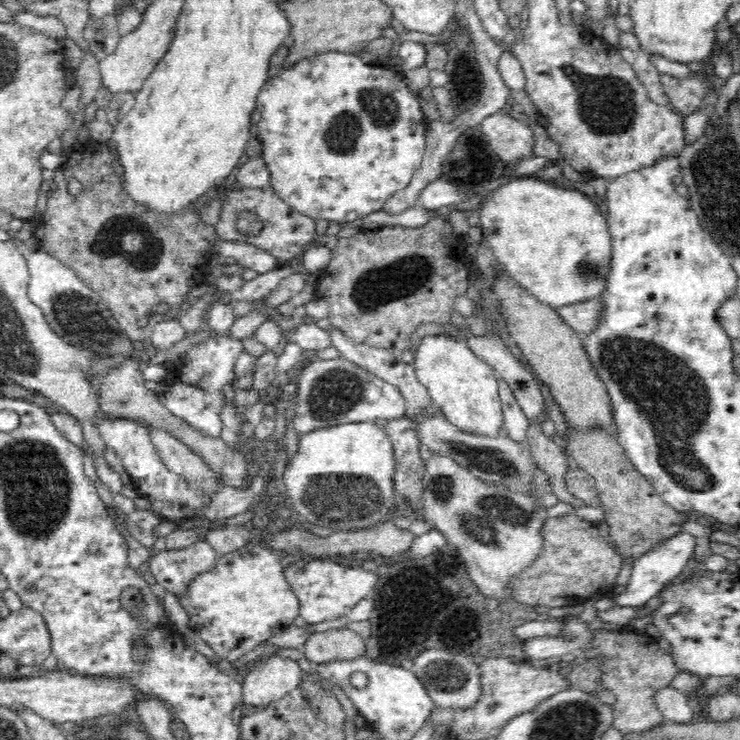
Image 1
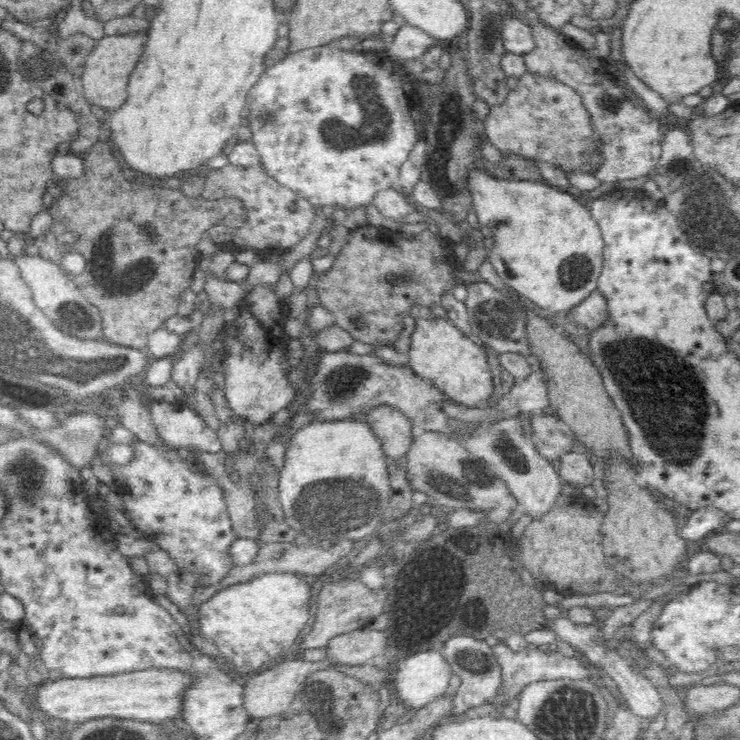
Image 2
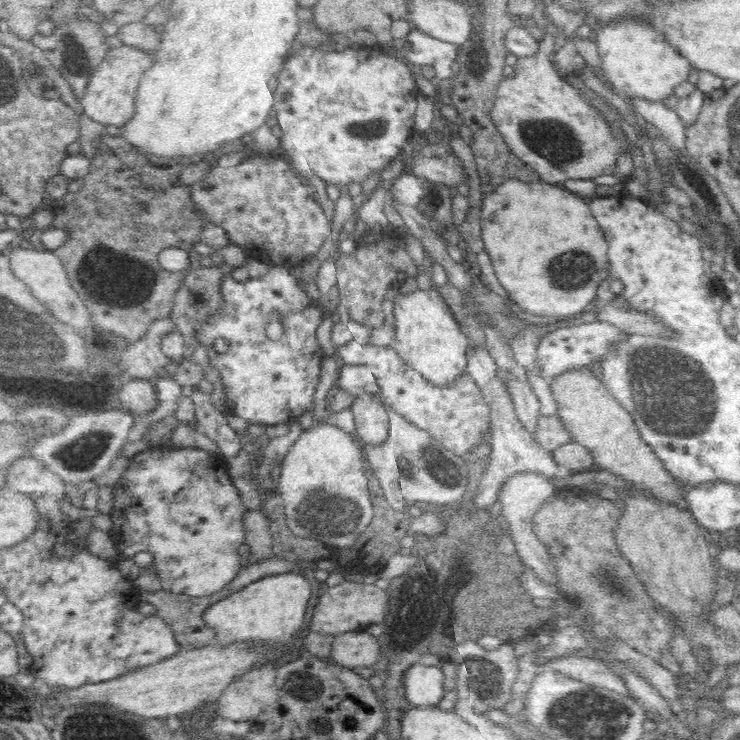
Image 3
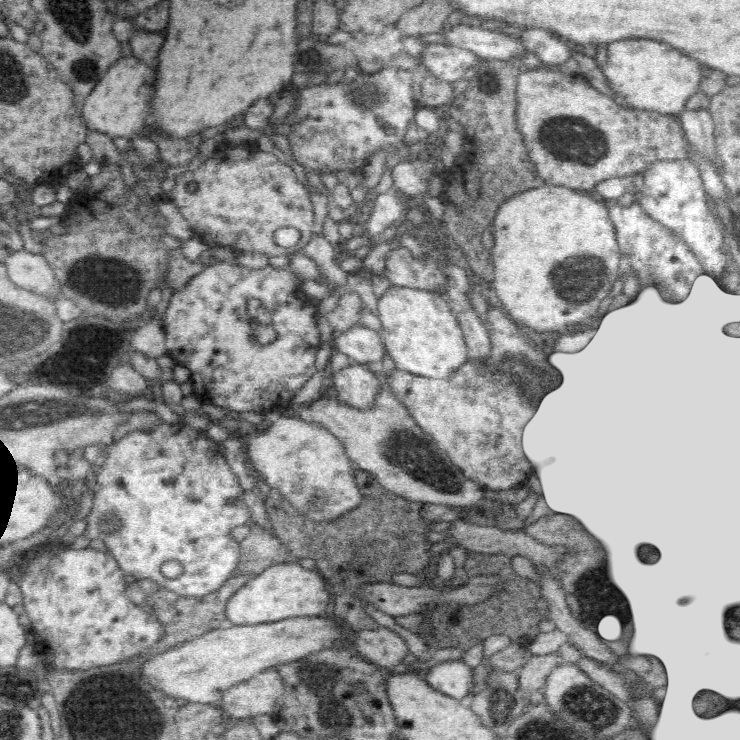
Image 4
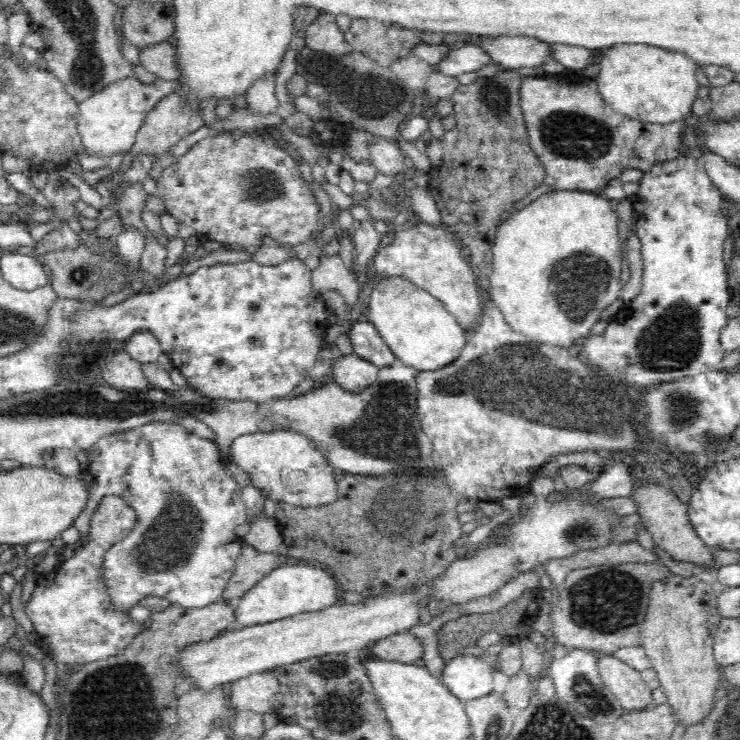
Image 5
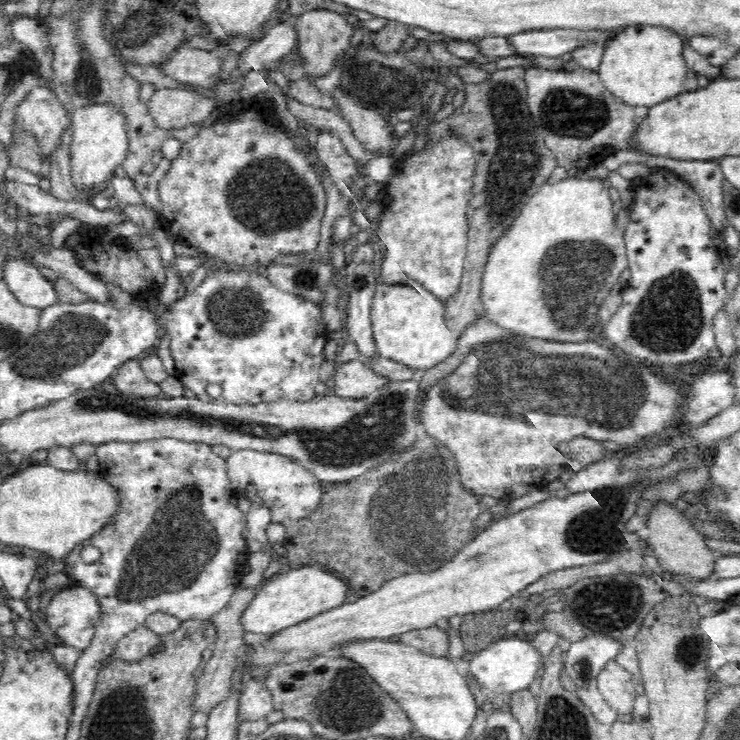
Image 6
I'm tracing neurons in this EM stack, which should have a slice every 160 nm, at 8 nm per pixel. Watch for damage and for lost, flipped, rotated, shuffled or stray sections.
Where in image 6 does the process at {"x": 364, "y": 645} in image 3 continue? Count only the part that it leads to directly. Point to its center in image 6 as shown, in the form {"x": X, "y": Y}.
{"x": 433, "y": 641}

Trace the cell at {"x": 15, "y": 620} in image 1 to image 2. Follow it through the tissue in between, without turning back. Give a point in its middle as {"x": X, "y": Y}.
{"x": 15, "y": 638}

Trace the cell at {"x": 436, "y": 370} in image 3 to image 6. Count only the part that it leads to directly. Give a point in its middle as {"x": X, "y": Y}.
{"x": 407, "y": 326}

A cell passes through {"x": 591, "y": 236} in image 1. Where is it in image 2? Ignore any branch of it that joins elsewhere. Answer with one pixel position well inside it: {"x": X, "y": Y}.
{"x": 547, "y": 245}

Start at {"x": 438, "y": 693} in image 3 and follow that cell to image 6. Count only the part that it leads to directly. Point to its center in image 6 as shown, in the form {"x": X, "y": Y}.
{"x": 512, "y": 664}

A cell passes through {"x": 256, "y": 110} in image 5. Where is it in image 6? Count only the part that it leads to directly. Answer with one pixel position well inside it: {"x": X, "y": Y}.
{"x": 279, "y": 42}

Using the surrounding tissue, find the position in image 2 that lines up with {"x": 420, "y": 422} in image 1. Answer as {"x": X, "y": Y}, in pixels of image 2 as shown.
{"x": 423, "y": 414}

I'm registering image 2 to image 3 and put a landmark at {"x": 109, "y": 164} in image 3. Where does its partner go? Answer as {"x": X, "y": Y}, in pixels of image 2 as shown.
{"x": 107, "y": 165}

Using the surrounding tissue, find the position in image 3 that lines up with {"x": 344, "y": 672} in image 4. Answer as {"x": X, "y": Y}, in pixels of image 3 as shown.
{"x": 333, "y": 677}

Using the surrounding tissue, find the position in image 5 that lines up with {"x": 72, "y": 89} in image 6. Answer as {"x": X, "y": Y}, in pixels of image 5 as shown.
{"x": 72, "y": 87}

